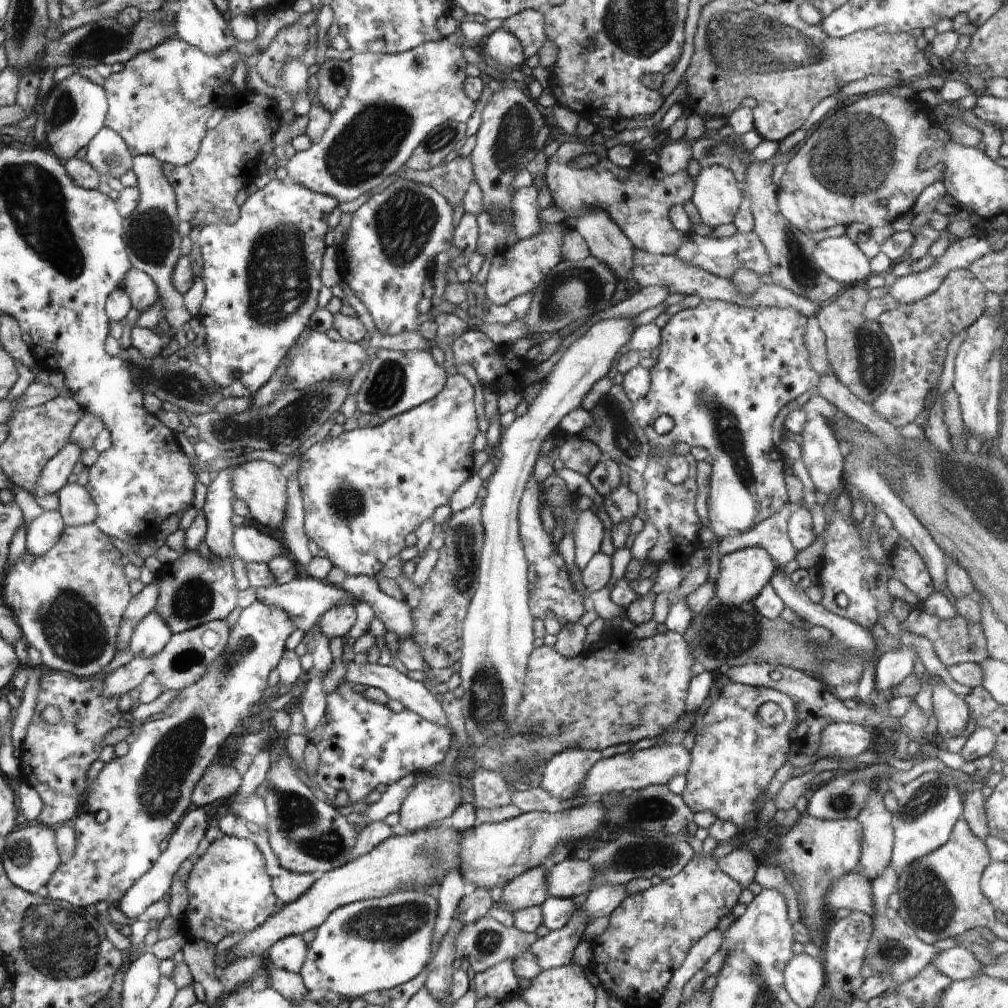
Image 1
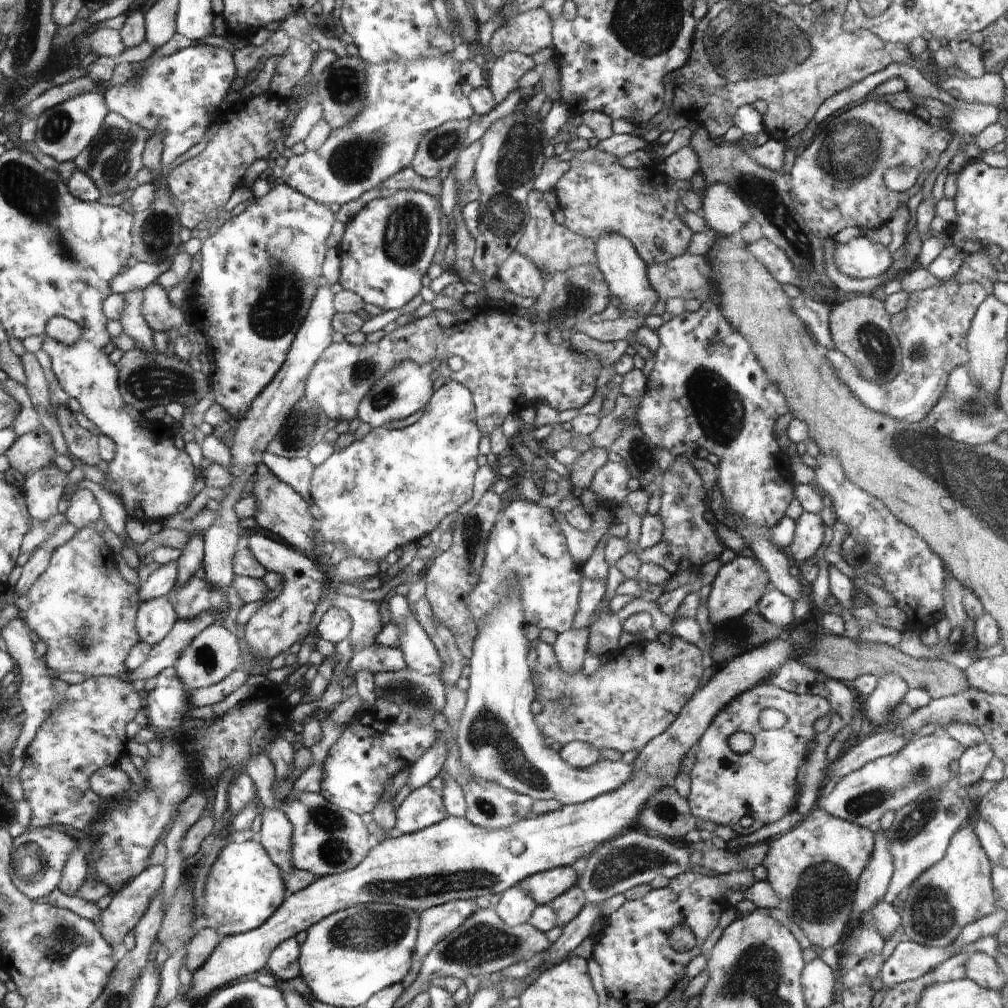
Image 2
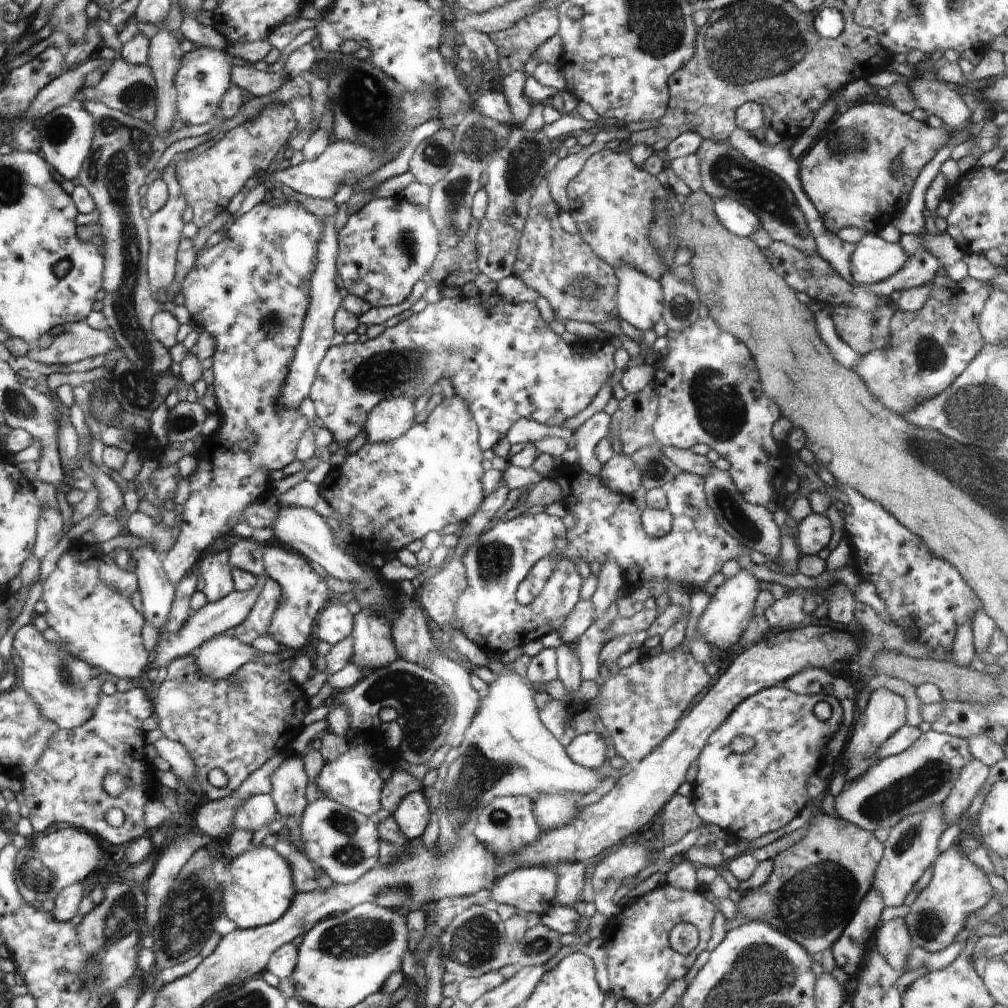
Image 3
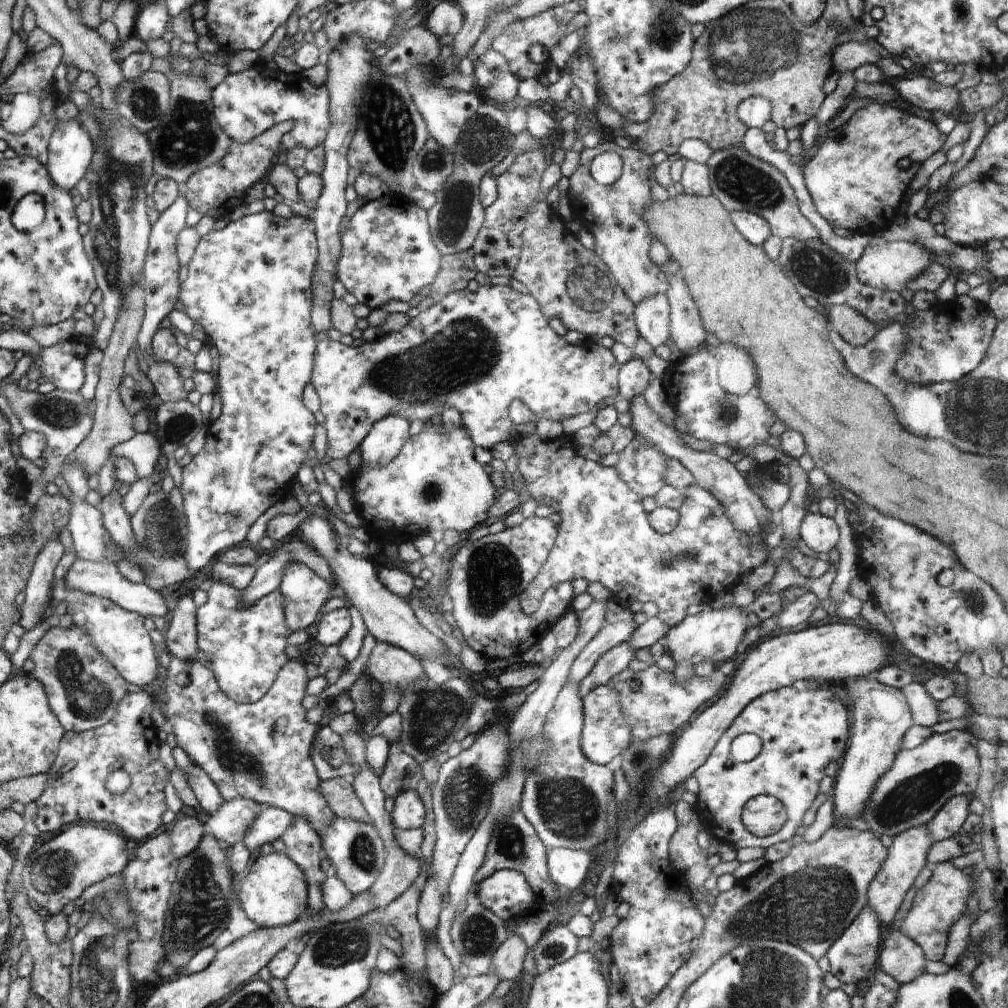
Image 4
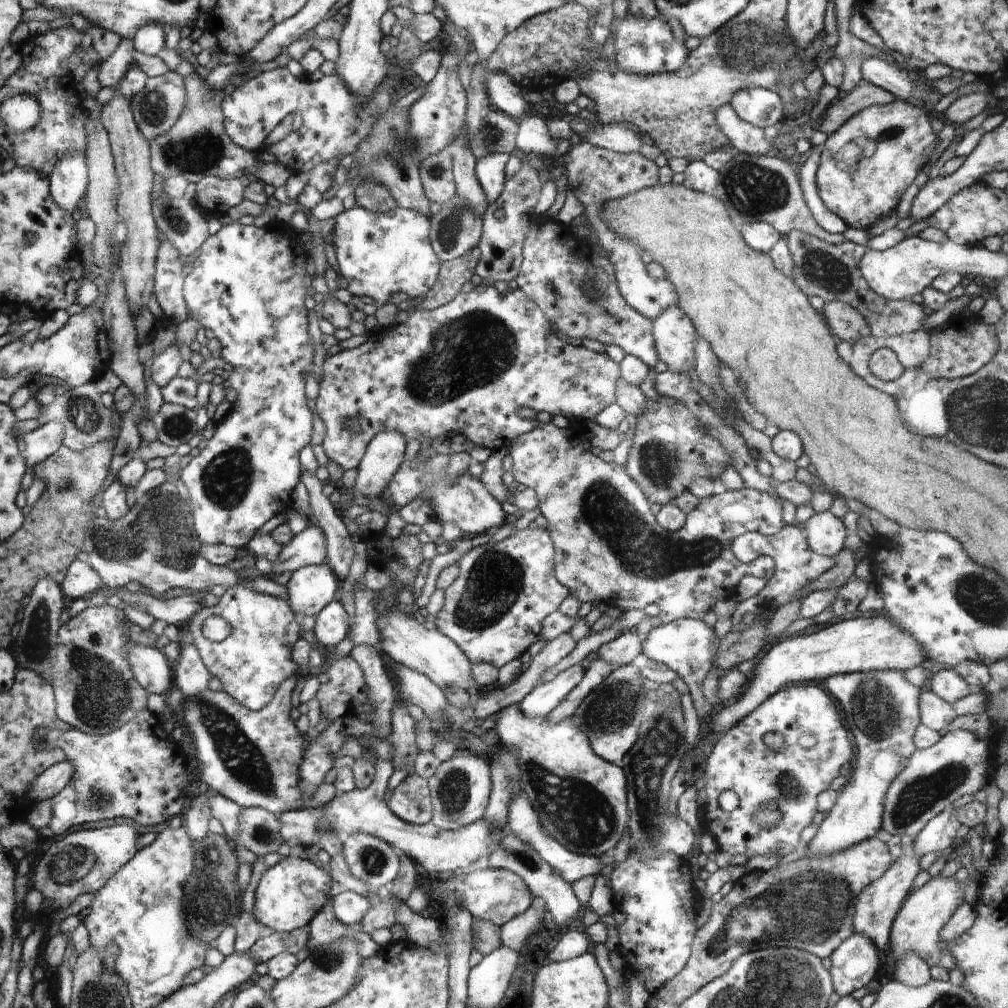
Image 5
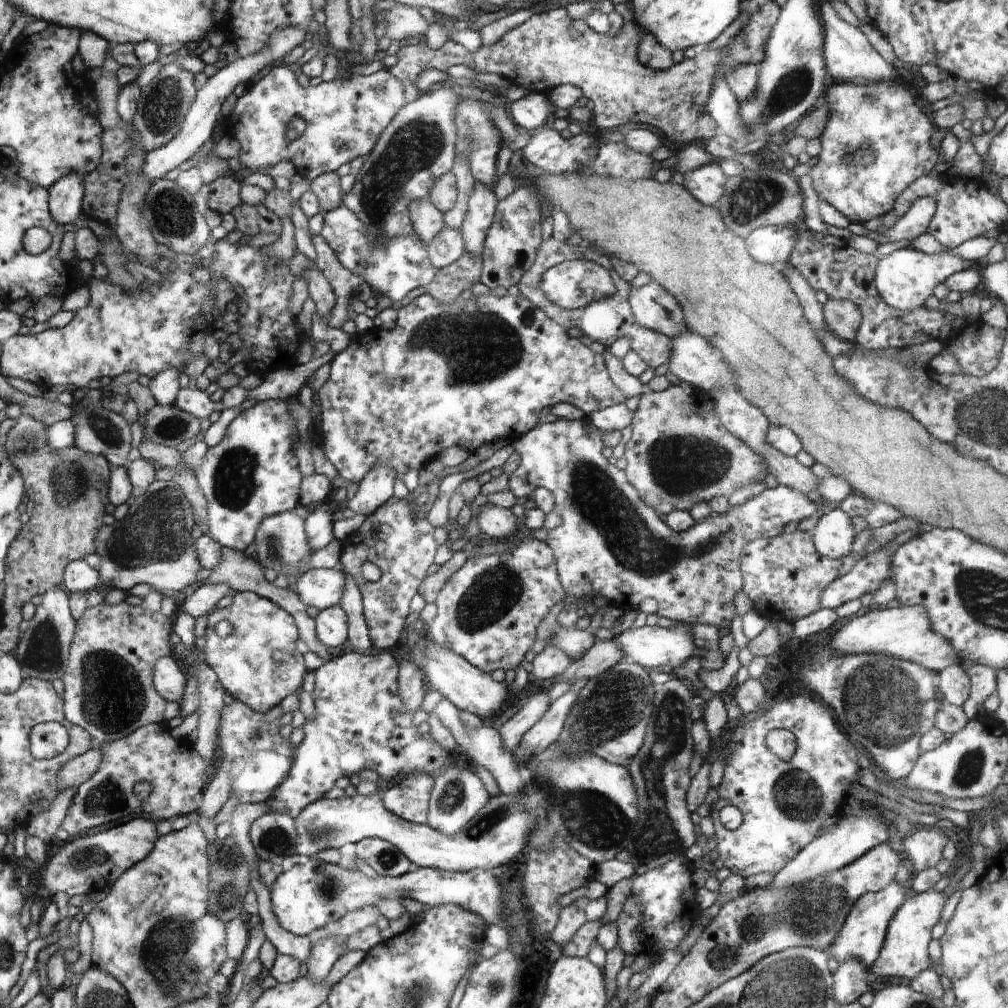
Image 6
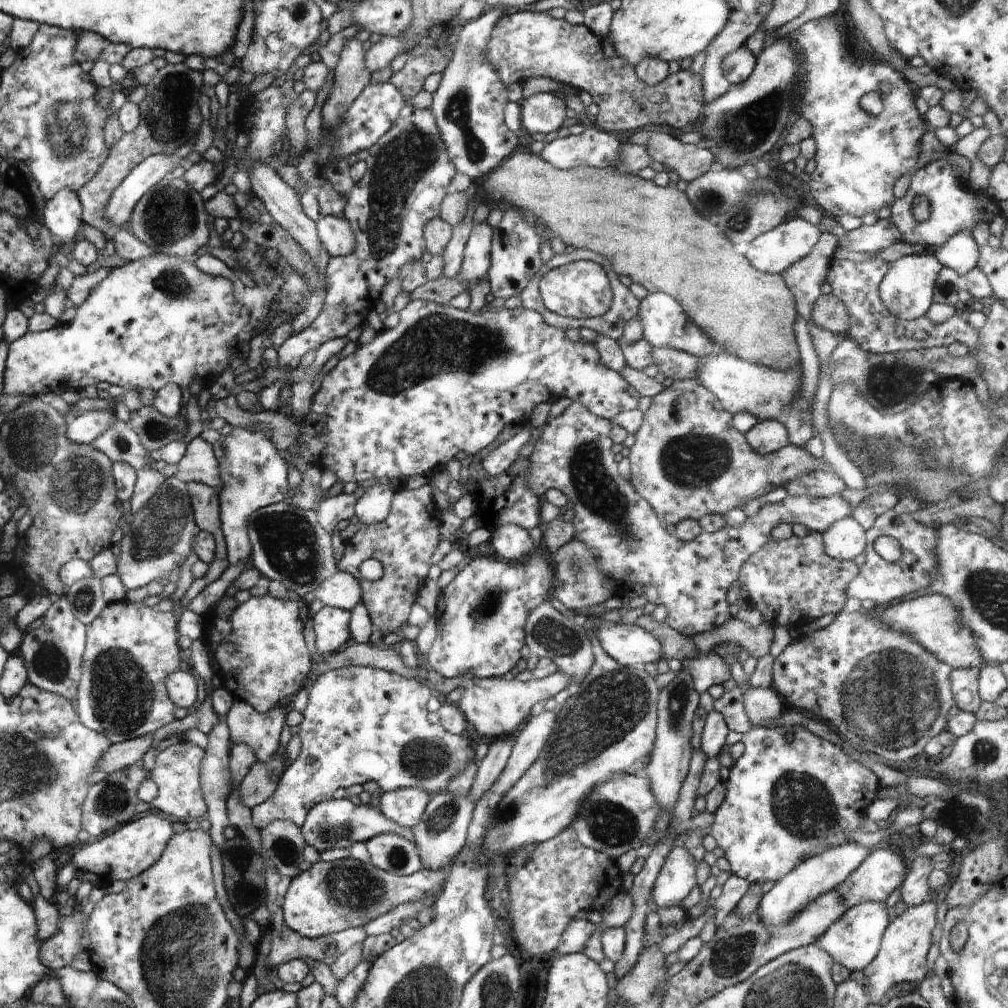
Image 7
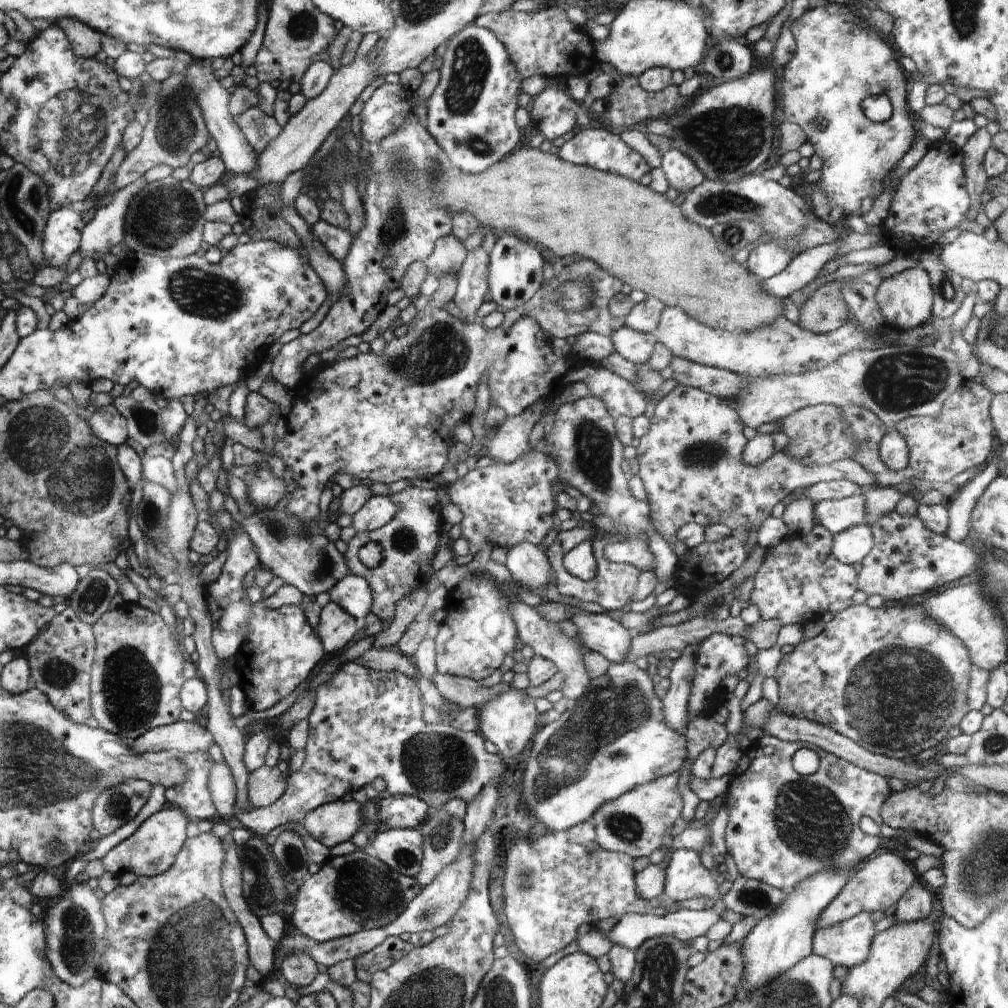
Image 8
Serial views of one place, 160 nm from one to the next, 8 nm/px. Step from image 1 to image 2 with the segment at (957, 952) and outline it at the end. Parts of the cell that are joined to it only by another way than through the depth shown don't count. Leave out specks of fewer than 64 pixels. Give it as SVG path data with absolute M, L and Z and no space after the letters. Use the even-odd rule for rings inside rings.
M980 952L972 954L969 958L966 978L978 986L997 991L1002 990L1002 987L1007 983L1005 974L1000 970L995 958Z

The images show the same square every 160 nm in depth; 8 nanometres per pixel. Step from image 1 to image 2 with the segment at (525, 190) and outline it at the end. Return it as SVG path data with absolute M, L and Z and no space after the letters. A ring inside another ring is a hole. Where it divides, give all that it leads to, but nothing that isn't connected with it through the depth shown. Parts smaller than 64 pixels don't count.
M532 189L527 196L528 224L524 227L522 238L515 248L529 258L541 271L545 280L555 272L565 271L578 265L590 265L597 268L596 245L593 240L584 238L564 225L556 223L553 212L544 200L543 193Z

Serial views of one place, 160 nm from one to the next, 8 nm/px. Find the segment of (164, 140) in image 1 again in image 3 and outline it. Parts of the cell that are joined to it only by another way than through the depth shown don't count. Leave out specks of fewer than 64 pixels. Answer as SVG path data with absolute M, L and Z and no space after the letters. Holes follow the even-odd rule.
M220 46L216 49L197 47L184 54L175 76L178 120L183 126L205 123L214 112L218 112L230 86L230 64L224 52L220 52ZM174 162L164 169L162 179L166 181L169 197L166 204L155 213L152 213L148 220L147 231L149 234L149 253L147 256L146 272L149 278L150 288L153 291L164 292L168 294L170 284L175 280L175 264L177 261L177 252L179 242L182 239L182 229L185 225L182 219L182 212L187 207L184 195L182 194L177 176L175 175Z

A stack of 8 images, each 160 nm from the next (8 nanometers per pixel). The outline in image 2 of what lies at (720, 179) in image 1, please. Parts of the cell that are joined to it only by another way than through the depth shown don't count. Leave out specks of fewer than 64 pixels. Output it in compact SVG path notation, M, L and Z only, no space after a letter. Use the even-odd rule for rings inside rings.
M714 183L706 187L701 201L703 202L701 215L707 222L706 226L714 229L718 236L729 237L753 218L749 206L726 183Z

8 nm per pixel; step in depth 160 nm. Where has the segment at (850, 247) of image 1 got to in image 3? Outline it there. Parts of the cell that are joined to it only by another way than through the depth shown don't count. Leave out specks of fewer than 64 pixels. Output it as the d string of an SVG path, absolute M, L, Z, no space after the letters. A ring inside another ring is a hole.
M866 233L855 245L851 273L858 284L871 285L891 280L910 258L899 241L891 243L878 233Z

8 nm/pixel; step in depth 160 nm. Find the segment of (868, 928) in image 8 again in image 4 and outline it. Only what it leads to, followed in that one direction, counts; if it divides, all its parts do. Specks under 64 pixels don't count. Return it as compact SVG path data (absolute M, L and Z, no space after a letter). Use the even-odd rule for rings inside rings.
M926 826L909 828L893 838L883 865L867 888L865 906L874 911L881 926L892 927L896 924L894 914L898 912L906 892L912 888L916 876L927 863L926 855L931 844Z

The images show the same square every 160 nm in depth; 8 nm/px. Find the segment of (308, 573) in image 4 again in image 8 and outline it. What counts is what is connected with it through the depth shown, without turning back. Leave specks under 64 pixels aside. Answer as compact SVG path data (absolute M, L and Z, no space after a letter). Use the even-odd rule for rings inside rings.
M352 574L344 576L328 593L332 602L359 621L371 613L372 591L368 582L361 576Z

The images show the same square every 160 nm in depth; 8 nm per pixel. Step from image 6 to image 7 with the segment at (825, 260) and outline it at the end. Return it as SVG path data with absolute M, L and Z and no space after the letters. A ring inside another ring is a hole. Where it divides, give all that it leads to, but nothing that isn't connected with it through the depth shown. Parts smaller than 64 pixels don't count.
M831 259L827 282L832 287L832 293L839 298L849 310L851 323L849 335L864 350L871 353L895 353L916 349L948 347L953 342L962 342L972 351L979 344L979 334L960 312L954 313L946 322L934 324L924 315L916 320L905 321L890 314L879 297L880 282L887 274L889 265L880 260L849 261L848 259Z

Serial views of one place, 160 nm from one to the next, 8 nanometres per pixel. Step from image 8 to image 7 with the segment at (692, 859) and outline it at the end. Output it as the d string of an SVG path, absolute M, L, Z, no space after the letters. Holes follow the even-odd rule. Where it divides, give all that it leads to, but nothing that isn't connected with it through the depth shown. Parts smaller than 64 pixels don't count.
M682 844L674 847L666 857L653 884L652 898L664 908L680 906L697 884L697 860Z

